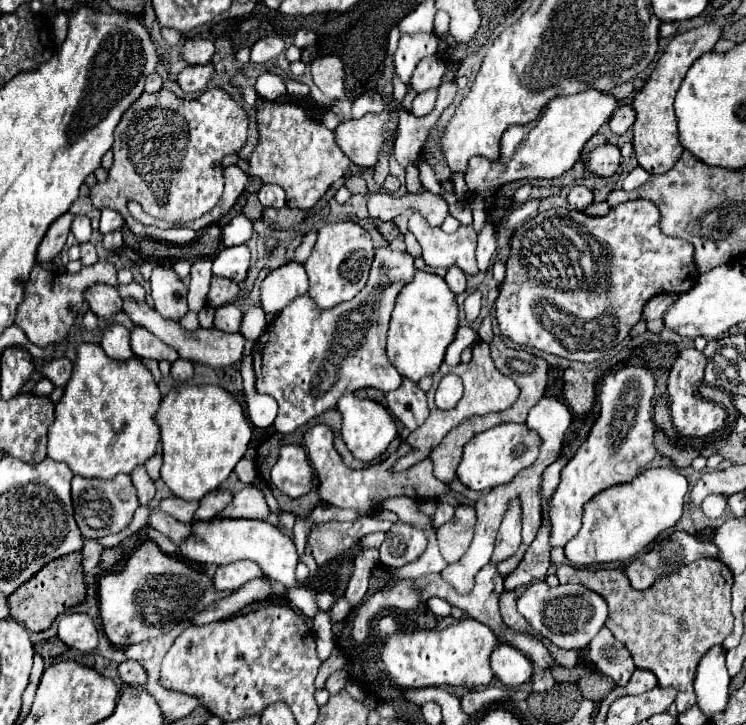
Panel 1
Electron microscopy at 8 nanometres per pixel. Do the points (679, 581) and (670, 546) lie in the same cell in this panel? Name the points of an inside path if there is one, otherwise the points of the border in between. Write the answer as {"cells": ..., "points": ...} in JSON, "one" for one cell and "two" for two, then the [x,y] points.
{"cells":"two","points":[[641,590],[651,588],[661,577],[668,577],[670,574],[677,572],[688,564],[692,564],[696,560],[714,558]]}

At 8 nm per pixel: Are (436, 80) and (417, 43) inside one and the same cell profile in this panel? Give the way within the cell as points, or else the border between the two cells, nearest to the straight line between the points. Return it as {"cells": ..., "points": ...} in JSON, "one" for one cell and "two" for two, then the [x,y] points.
{"cells":"two","points":[[406,86],[409,84],[410,78],[412,77],[412,74],[414,73],[416,66],[418,66],[418,64],[424,58],[437,55]]}

